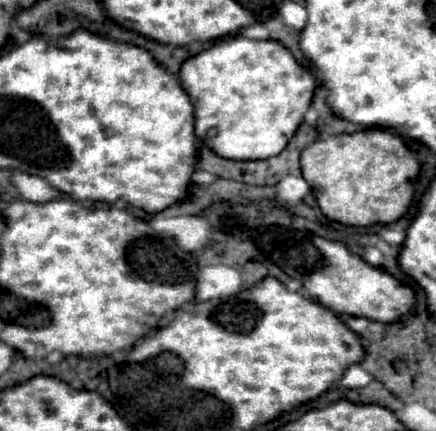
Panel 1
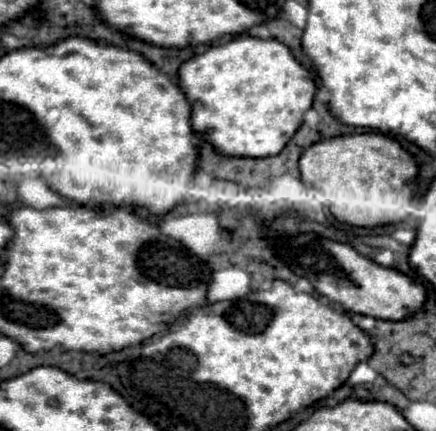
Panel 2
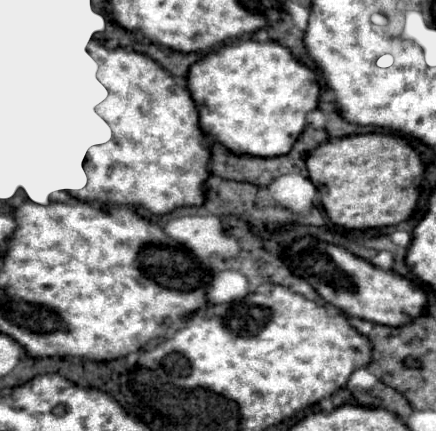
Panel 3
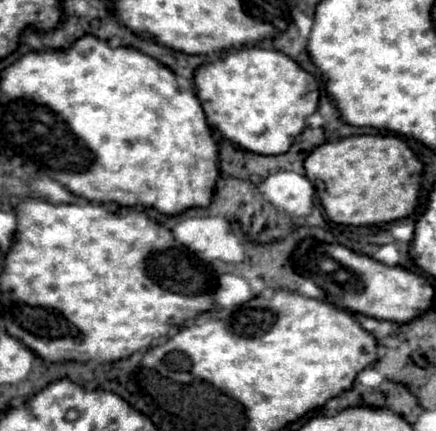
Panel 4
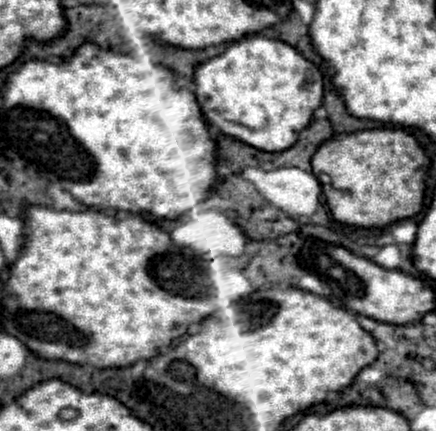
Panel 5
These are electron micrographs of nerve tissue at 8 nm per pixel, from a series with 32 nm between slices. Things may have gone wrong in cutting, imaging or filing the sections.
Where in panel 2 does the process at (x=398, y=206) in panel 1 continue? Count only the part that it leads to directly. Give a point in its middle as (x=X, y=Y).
(x=362, y=180)

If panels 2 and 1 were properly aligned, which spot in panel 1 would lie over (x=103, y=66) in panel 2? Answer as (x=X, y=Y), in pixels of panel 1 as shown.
(x=113, y=64)

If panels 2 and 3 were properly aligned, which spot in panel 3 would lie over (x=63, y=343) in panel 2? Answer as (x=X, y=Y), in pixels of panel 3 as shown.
(x=62, y=347)

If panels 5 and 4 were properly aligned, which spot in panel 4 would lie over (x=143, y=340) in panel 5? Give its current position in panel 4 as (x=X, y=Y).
(x=143, y=335)

